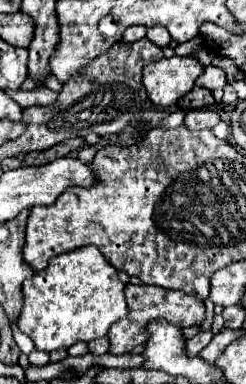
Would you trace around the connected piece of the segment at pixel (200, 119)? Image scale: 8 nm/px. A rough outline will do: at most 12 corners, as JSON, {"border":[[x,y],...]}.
{"border":[[189,110],[187,128],[203,130],[219,124],[219,114],[211,110]]}

